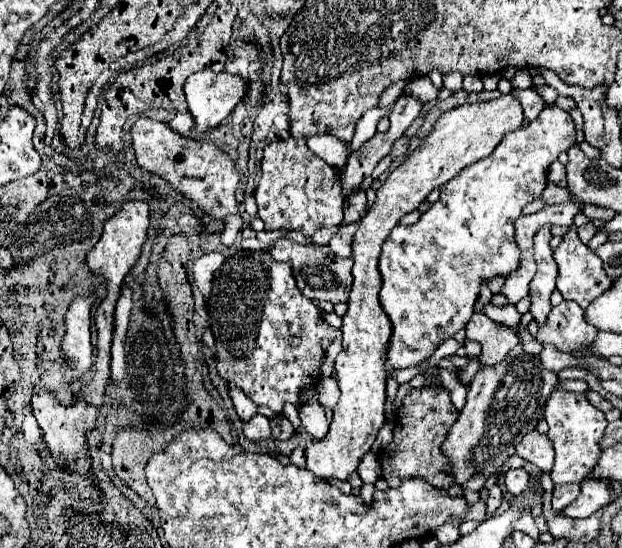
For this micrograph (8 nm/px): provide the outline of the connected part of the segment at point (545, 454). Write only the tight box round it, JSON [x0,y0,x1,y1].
[517,430,553,472]

